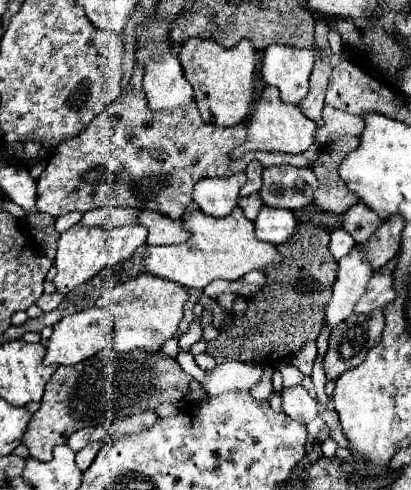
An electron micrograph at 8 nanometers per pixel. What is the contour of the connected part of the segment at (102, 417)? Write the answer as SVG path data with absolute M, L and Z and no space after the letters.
M103 349L73 367L57 367L41 399L41 407L31 417L21 443L29 449L29 457L49 461L53 447L67 443L71 433L97 423L109 425L121 413L127 417L139 411L153 411L165 401L181 401L189 391L189 381L191 377L179 367L179 363L163 351L113 353L111 349Z

